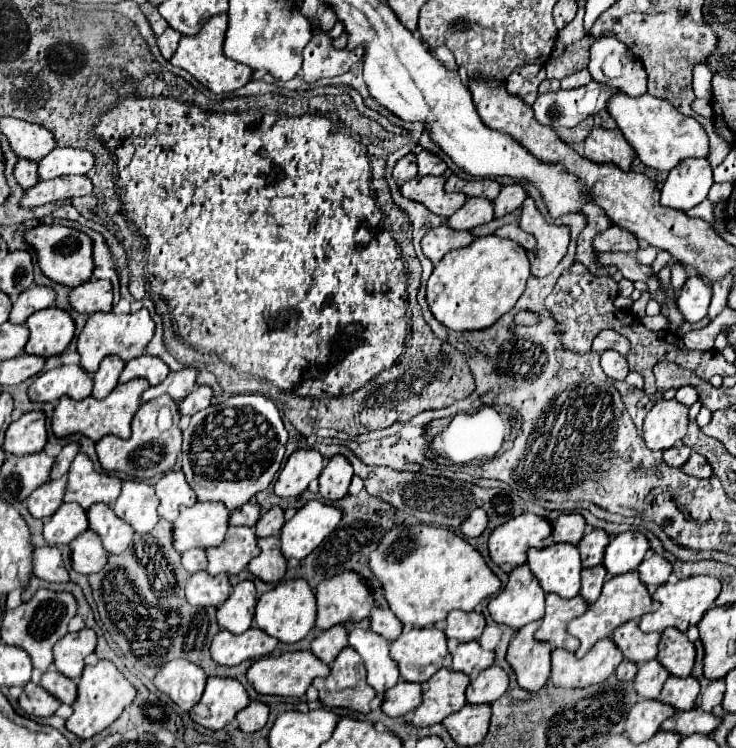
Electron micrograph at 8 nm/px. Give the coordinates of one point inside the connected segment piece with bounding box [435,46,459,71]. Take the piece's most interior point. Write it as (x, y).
(443, 53)

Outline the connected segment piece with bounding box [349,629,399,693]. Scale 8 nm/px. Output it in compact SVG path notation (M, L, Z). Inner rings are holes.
M353 629L349 633L349 647L355 649L367 667L367 683L383 693L399 681L399 669L389 657L389 643L383 637L377 637L373 631Z

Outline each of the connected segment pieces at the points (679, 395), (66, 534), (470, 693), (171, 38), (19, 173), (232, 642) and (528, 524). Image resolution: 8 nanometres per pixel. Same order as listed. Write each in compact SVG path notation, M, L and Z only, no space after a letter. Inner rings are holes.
M681 387L677 393L675 393L675 399L685 405L685 407L691 407L693 403L697 403L697 391L693 387Z
M63 503L47 521L43 537L47 545L69 545L77 535L89 529L85 509L81 505Z
M493 665L489 669L485 669L483 673L479 673L467 687L465 691L465 697L467 697L467 703L471 705L483 705L483 703L493 703L497 701L505 691L507 691L507 685L509 685L509 677L507 673Z
M167 29L161 37L157 37L159 51L161 51L161 55L163 55L165 59L171 59L171 55L173 55L175 49L177 49L179 39L181 39L181 35L179 35L177 31L173 31L173 29Z
M19 159L17 165L15 165L15 171L13 171L13 177L17 179L17 183L19 183L23 189L33 187L33 185L39 181L39 179L37 179L37 163Z
M249 629L245 635L233 635L219 631L209 647L211 659L217 665L239 665L247 659L259 659L271 655L271 651L277 647L277 641L269 637L267 633L261 633L259 629Z
M523 513L521 517L515 517L491 531L489 557L505 573L511 573L515 567L525 563L529 547L543 549L551 543L553 539L549 521L531 513Z

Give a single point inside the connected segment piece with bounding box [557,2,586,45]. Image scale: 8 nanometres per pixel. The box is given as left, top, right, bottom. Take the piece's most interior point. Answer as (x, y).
(574, 31)

